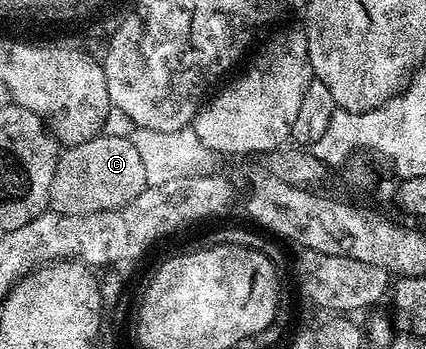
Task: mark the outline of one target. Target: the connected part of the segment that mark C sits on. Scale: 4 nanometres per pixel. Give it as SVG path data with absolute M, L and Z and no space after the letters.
M102 133L74 147L65 147L58 154L48 210L57 215L88 215L90 211L125 207L148 186L142 158L131 139Z

